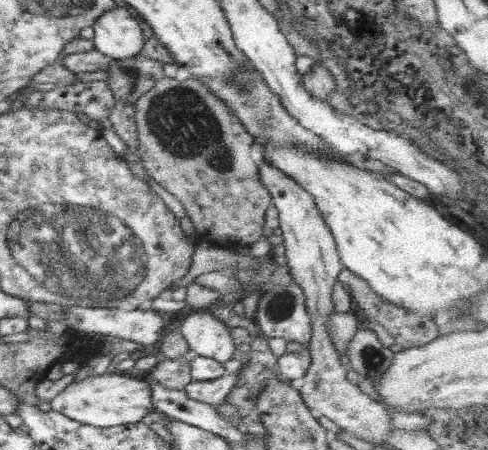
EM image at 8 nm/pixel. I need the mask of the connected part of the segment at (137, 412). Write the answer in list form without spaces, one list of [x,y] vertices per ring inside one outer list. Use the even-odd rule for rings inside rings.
[[[106,372],[78,382],[72,381],[51,400],[50,404],[52,410],[65,417],[96,428],[133,425],[154,410],[149,378],[118,372]]]

